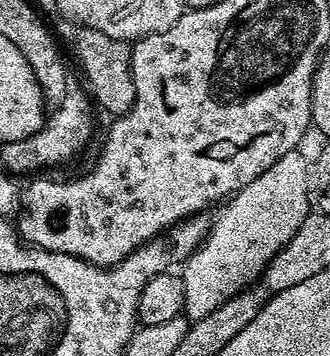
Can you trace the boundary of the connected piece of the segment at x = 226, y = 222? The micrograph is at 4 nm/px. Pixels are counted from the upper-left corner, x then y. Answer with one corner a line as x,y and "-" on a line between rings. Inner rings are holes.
296,150
285,154
265,174
230,197
219,221
216,224
214,221
207,239
182,265
187,299
185,312
192,321
202,319
208,312
256,283
279,249
291,241
305,222
313,208
313,196
307,193
309,160
301,153

